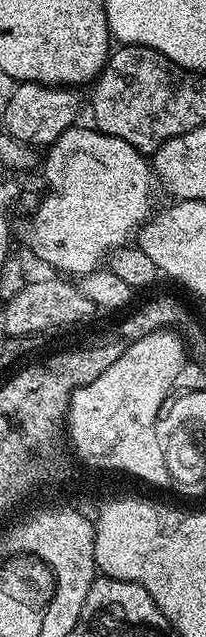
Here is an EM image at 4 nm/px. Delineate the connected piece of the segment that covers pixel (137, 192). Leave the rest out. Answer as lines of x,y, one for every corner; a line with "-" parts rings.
82,125
69,126
45,151
46,182
58,194
41,199
30,230
31,252
47,262
51,271
68,276
85,276
99,269
113,250
137,235
156,210
156,179
147,155
132,148
128,140

